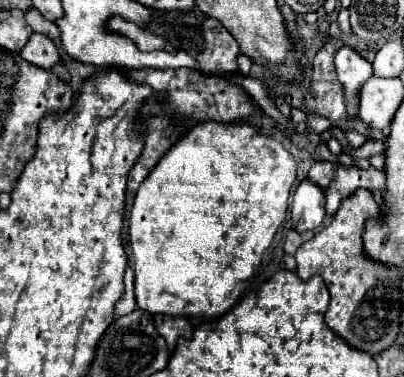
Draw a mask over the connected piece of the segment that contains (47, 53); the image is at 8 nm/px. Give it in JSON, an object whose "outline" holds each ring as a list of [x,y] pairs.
{"outline":[[[32,33],[28,43],[22,47],[20,57],[24,61],[28,61],[36,67],[44,67],[44,69],[50,69],[52,65],[56,65],[60,61],[56,45],[40,33]]]}

